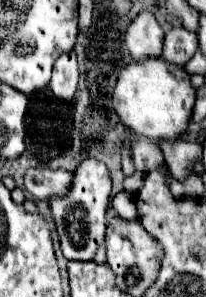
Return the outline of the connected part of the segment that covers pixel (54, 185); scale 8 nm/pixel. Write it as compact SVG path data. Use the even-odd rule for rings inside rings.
M28 168L24 174L24 188L32 194L34 200L46 200L54 194L60 194L70 186L70 172L50 170L50 168Z

